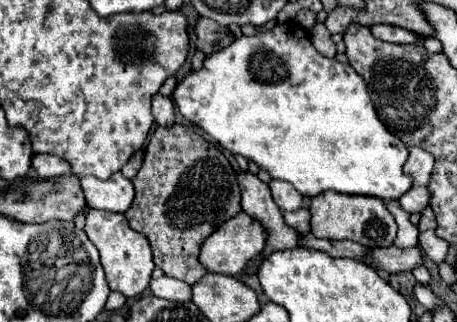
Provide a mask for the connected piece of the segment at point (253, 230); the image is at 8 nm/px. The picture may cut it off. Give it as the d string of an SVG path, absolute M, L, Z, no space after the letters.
M241 210L237 216L229 218L223 226L219 226L213 236L209 236L205 240L205 244L201 248L199 262L203 262L203 266L209 272L219 272L219 274L229 274L229 276L233 274L235 276L235 274L241 274L247 268L247 264L263 252L265 240L267 240L267 230L263 228L263 224Z

